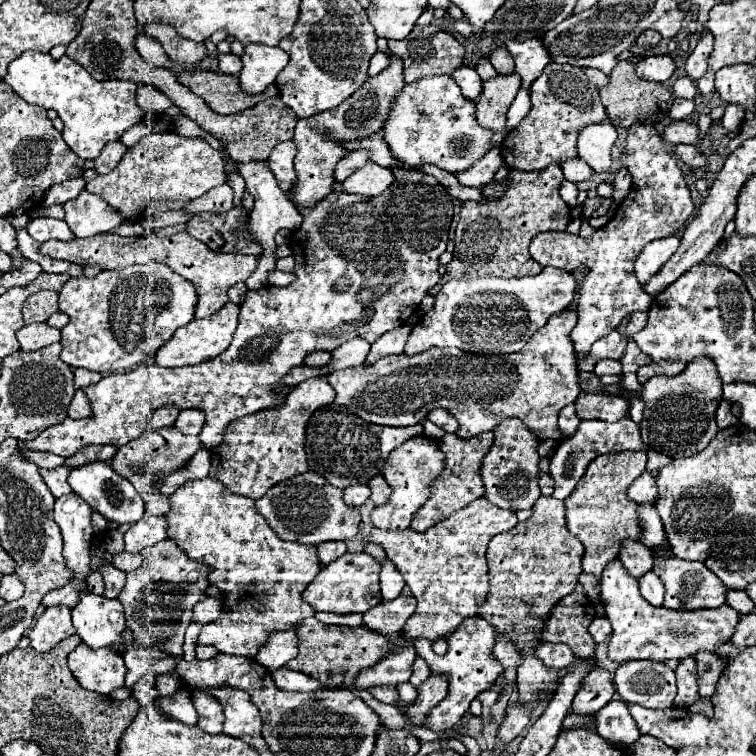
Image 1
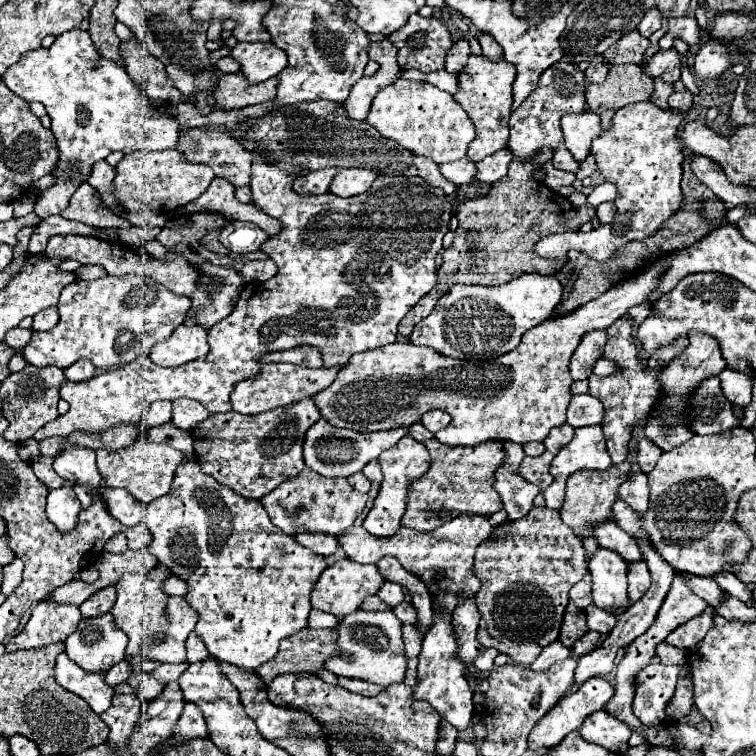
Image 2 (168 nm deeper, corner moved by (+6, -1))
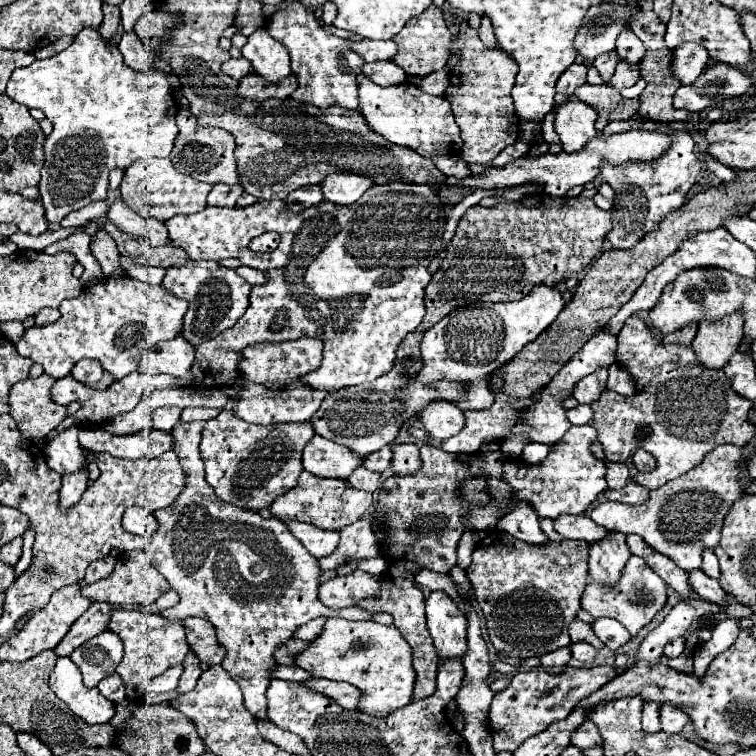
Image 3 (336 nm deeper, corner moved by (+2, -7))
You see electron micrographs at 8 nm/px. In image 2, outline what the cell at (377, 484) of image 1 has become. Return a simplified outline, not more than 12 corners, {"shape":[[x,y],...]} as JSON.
{"shape":[[378,459],[362,469],[372,483],[382,483]]}

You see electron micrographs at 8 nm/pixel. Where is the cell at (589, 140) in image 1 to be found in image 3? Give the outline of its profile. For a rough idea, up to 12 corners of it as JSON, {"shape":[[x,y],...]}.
{"shape":[[568,99],[554,109],[564,151],[578,151],[594,135],[596,109]]}

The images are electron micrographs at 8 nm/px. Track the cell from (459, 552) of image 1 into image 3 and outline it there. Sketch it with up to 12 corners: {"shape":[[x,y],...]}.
{"shape":[[368,519],[340,531],[336,551],[318,559],[320,571],[330,571],[350,559],[378,557]]}

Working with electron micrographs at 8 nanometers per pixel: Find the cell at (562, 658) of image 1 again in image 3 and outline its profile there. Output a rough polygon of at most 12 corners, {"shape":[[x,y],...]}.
{"shape":[[570,649],[542,655],[542,667],[564,667],[572,657]]}

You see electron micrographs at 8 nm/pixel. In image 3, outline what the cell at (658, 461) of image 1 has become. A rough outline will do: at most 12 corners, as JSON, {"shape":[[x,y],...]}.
{"shape":[[638,449],[632,463],[638,471],[652,471],[656,459],[644,449]]}

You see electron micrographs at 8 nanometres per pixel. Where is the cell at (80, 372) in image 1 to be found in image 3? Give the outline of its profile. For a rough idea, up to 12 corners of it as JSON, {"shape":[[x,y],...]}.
{"shape":[[82,359],[72,377],[86,385],[98,383],[104,369],[96,359]]}

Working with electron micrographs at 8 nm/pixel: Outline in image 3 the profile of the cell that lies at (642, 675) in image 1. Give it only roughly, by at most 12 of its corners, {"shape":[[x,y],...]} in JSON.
{"shape":[[644,703],[642,731],[658,733],[658,703]]}

